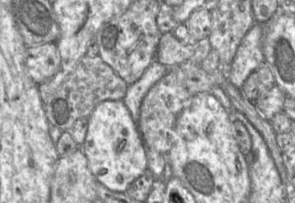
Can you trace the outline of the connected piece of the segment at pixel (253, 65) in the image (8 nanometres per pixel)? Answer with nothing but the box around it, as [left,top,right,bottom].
[227,23,265,89]

